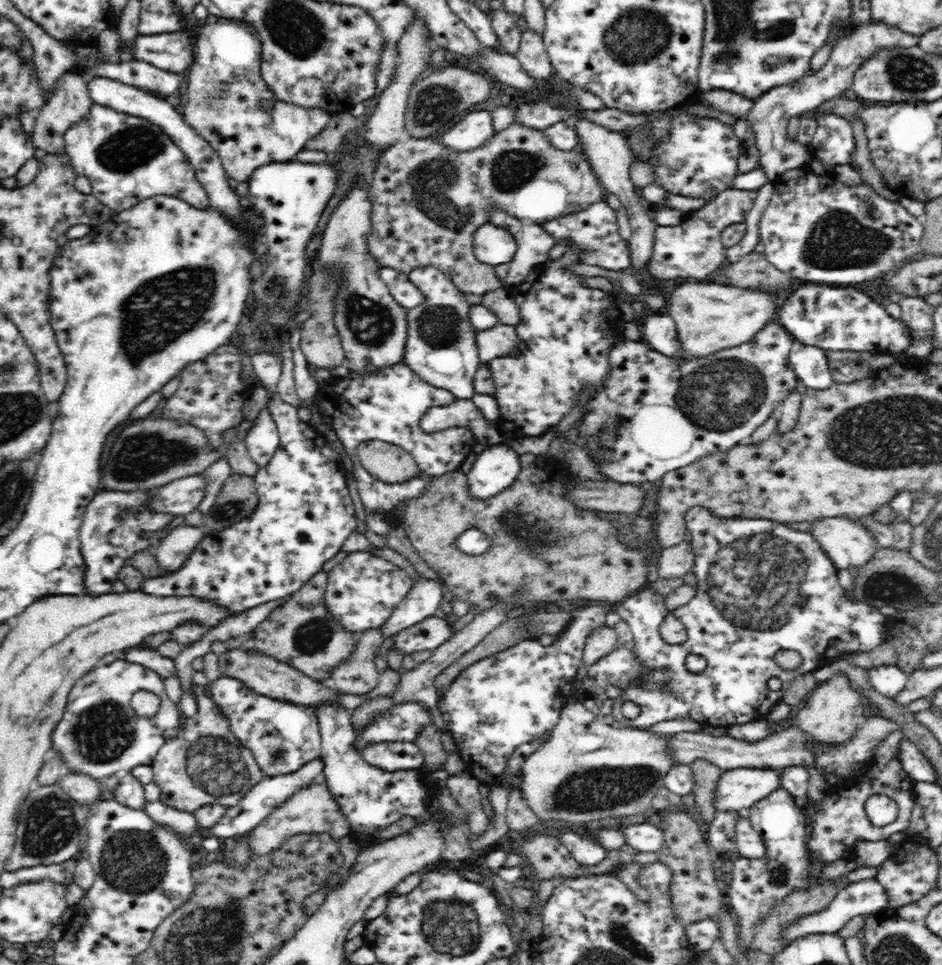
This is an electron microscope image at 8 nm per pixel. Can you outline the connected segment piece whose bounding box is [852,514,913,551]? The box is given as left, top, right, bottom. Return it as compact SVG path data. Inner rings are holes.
M868 514L866 517L856 518L856 520L852 521L856 521L866 527L866 530L870 533L870 537L879 546L908 551L908 546L910 546L910 532L912 532L913 526L907 521L886 525L880 521L876 521L872 517L872 514Z

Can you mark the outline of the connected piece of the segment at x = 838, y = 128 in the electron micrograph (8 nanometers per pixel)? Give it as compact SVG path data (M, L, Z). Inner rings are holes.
M824 114L816 117L817 129L809 146L812 156L820 158L826 166L846 165L854 150L852 124L837 114Z

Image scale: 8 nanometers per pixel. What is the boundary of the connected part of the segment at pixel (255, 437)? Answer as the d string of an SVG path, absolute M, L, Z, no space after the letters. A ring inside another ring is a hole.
M268 408L260 410L255 419L256 426L245 438L245 445L252 462L266 466L279 445L279 432Z

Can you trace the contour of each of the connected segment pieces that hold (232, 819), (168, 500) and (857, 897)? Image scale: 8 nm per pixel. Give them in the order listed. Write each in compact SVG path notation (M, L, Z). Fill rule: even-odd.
M318 757L316 760L307 762L296 772L275 777L264 776L258 784L255 784L248 790L244 798L241 798L234 806L226 809L226 814L216 826L210 829L210 832L220 839L238 838L238 836L240 838L246 833L250 833L266 816L275 808L278 808L283 802L286 802L296 791L304 789L306 784L310 784L315 779L319 780L322 775L322 770L324 770L324 763Z
M201 474L174 480L160 487L158 496L151 502L151 508L173 516L190 514L206 497L206 489L207 481Z
M862 878L862 880L851 882L844 889L840 889L836 898L832 900L832 904L822 910L822 912L818 912L815 915L806 915L792 924L789 928L786 928L785 938L787 938L788 942L791 942L796 938L812 933L838 933L838 931L841 928L844 928L846 923L850 922L854 916L860 914L870 915L872 912L884 909L888 904L889 896L887 895L887 892L885 892L883 884L880 884L875 878Z

